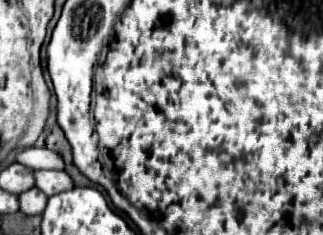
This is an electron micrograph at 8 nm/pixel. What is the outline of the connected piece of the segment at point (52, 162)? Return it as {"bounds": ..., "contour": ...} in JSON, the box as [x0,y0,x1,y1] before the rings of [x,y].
{"bounds":[16,147,64,169],"contour":[[[26,147],[16,155],[16,161],[30,167],[30,169],[64,169],[64,161],[60,155],[56,157],[54,151],[38,149],[38,147]]]}

